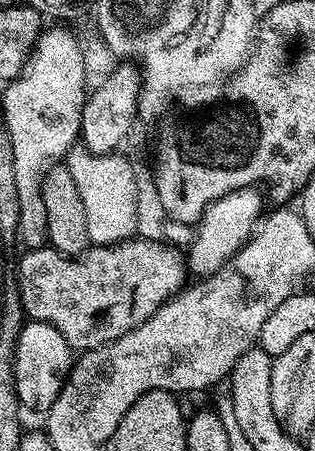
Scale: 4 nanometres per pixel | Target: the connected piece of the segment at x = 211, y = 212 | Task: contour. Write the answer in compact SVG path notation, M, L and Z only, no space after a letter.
M244 187L235 193L227 193L222 199L215 200L203 213L200 223L196 224L197 236L187 251L187 267L197 277L208 277L218 271L222 265L245 243L248 243L262 218L261 195L257 187Z

